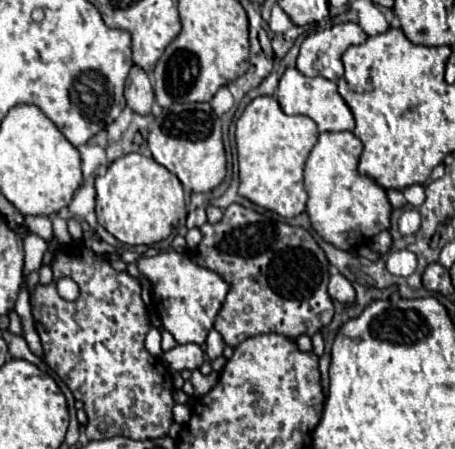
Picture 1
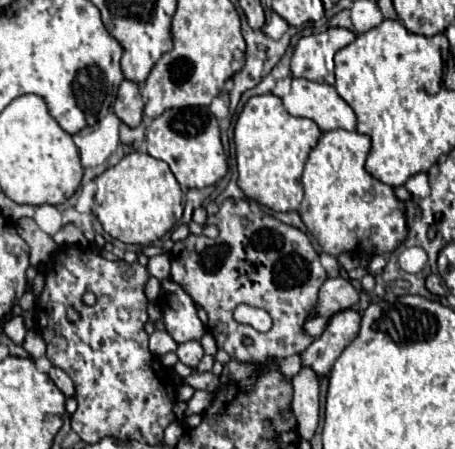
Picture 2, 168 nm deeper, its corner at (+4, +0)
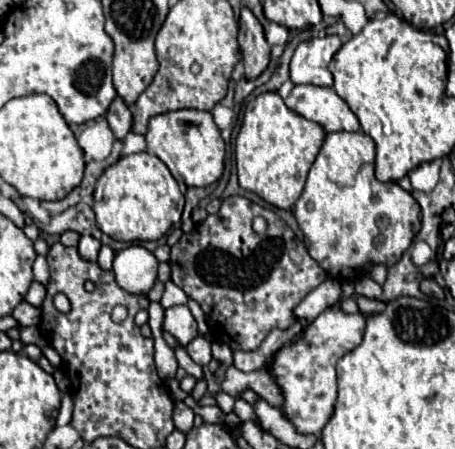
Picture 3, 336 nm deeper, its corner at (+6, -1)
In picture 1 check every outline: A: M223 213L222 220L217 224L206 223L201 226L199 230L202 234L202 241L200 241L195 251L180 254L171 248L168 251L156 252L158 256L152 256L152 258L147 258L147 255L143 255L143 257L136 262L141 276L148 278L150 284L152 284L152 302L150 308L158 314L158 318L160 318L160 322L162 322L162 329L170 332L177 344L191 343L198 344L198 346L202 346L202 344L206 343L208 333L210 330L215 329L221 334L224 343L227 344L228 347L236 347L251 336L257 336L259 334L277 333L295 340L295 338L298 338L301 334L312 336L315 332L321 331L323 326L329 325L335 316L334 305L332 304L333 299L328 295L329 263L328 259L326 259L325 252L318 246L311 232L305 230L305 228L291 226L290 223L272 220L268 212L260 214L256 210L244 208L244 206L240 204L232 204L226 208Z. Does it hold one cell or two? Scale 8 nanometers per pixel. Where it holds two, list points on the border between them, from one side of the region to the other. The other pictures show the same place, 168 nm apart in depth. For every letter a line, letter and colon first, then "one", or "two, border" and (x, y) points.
A: two, border (188, 253), (198, 264), (216, 271), (230, 285), (225, 300), (213, 321), (214, 328)

